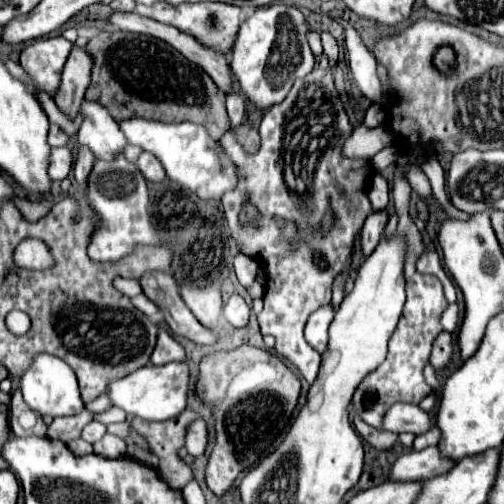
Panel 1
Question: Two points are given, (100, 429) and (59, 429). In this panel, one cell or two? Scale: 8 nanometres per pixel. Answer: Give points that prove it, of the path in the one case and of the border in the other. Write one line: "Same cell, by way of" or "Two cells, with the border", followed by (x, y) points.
Two cells, with the border (81, 438), (82, 430), (95, 419)

